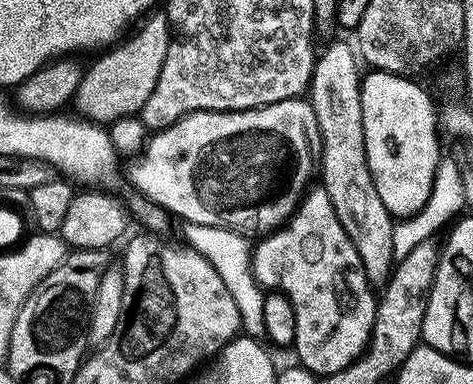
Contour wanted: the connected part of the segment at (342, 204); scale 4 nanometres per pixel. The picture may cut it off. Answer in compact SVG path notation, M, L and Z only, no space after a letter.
M334 43L323 55L321 52L314 65L314 80L310 82L308 98L316 109L316 121L320 121L322 134L320 183L336 209L336 217L340 217L348 237L352 237L352 245L356 245L356 253L360 253L360 261L364 261L371 284L386 285L396 268L393 253L396 220L384 201L380 201L380 193L376 193L376 181L368 165L362 104L364 75L358 72L359 52L351 44L350 47L346 43Z

